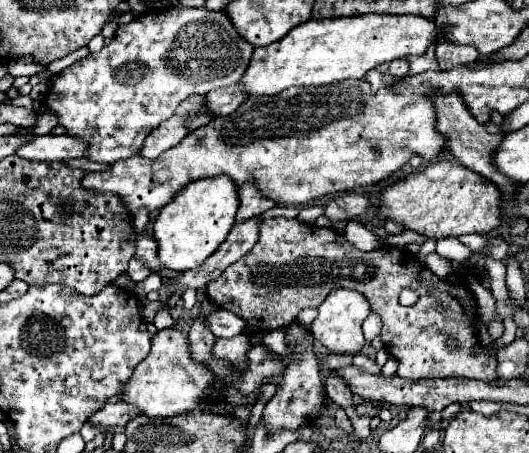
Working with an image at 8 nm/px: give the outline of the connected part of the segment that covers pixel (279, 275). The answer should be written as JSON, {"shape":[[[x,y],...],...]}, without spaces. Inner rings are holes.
{"shape":[[[267,218],[261,224],[261,236],[253,250],[207,284],[207,296],[215,306],[247,320],[243,334],[215,342],[213,356],[229,360],[239,368],[247,366],[245,354],[251,348],[251,336],[261,336],[279,326],[291,326],[303,308],[317,308],[337,288],[357,290],[369,300],[371,310],[381,318],[381,342],[399,362],[397,374],[401,378],[461,376],[483,382],[497,380],[495,358],[479,352],[481,342],[475,334],[477,302],[469,290],[467,274],[457,274],[455,280],[443,280],[403,248],[385,246],[363,252],[351,246],[343,232],[289,218]],[[403,288],[419,292],[415,306],[405,308],[399,304],[399,292]],[[447,340],[455,340],[457,348],[451,350]]]}

